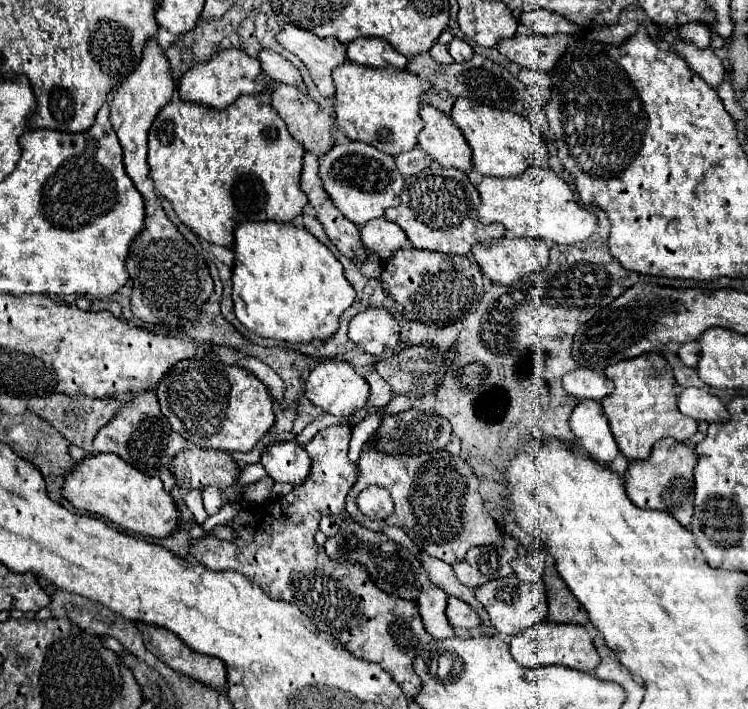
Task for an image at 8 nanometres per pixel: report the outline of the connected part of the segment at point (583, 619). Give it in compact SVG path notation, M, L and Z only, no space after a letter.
M549 561L545 575L541 579L545 583L547 599L549 599L549 621L553 621L553 623L577 623L577 625L585 625L589 621L587 611L573 597L573 593L569 591L569 587L561 579L561 575L557 575L557 569L551 561Z

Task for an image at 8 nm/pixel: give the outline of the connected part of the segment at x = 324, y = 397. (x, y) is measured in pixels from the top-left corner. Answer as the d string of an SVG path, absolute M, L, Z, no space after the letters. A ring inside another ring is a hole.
M321 361L305 381L305 397L331 415L351 415L357 409L363 409L369 399L367 381L347 363L347 361Z

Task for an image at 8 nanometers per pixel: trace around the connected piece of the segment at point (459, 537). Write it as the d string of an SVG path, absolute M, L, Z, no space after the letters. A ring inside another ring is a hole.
M369 443L361 449L357 467L361 477L351 487L345 509L351 519L363 527L381 531L387 525L395 525L403 529L413 541L419 541L419 547L423 537L423 551L431 557L443 559L449 565L461 561L465 553L475 545L503 545L503 533L495 517L485 509L485 501L479 495L479 477L475 475L473 467L461 457L455 457L445 449L425 455L385 455ZM369 485L379 485L391 493L395 511L387 519L371 521L359 511L355 499Z

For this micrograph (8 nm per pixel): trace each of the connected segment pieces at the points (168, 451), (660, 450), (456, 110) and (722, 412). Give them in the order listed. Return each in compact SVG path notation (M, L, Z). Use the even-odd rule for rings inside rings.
M149 389L131 393L131 399L125 403L125 407L121 407L121 411L117 411L117 415L113 415L113 419L105 427L101 427L93 447L97 453L115 453L139 471L159 477L165 489L171 491L175 487L175 479L169 471L169 461L185 449L185 439L181 439L181 435L177 435L169 427L169 421L159 411L155 391Z
M659 439L653 445L649 459L631 461L623 477L627 497L641 509L657 509L673 515L683 527L691 525L693 517L693 469L697 457L693 449L675 439Z
M457 99L451 111L451 119L463 131L473 151L473 171L489 177L517 177L527 167L539 165L549 159L547 145L541 135L533 133L527 119L515 113L485 107L471 99Z
M687 387L679 393L679 411L687 417L693 417L695 421L729 421L727 407L717 397L697 387Z

